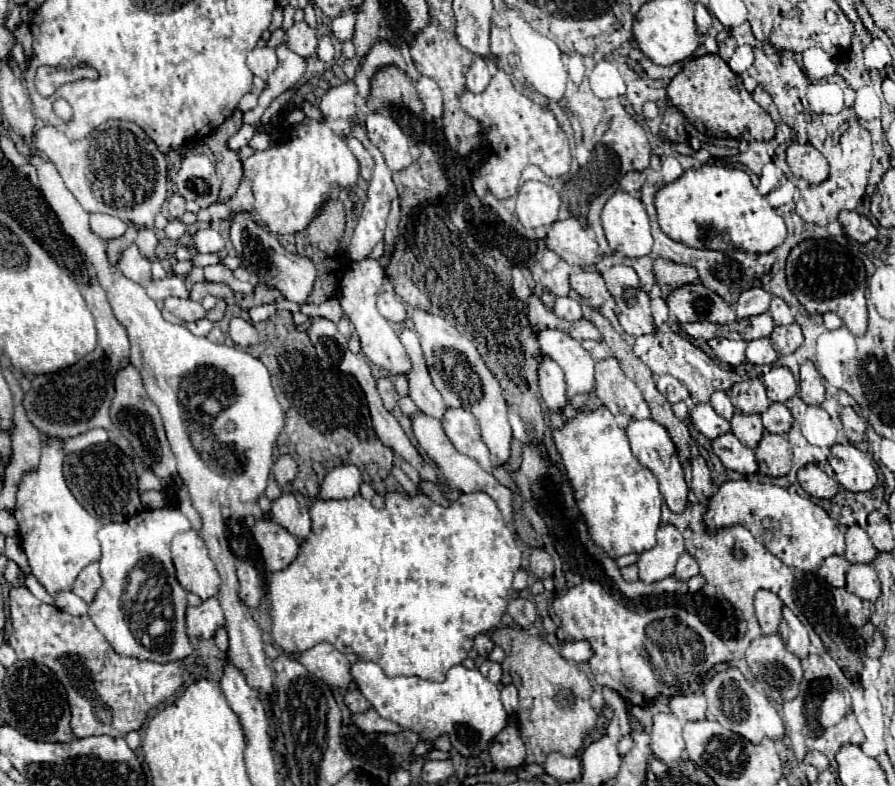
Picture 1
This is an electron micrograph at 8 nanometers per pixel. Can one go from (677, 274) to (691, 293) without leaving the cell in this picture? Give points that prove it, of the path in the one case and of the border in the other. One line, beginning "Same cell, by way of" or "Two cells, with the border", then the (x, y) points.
Two cells, with the border (665, 297), (668, 297), (670, 294), (672, 294), (674, 290), (677, 290), (678, 288), (685, 286), (686, 284), (694, 283), (696, 280), (699, 279)

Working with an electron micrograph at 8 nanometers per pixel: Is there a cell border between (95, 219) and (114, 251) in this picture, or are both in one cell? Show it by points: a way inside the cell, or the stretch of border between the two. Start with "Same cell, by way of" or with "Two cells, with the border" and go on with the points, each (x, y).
Two cells, with the border (104, 239), (122, 236), (122, 234), (124, 234), (124, 232), (128, 229), (128, 224)

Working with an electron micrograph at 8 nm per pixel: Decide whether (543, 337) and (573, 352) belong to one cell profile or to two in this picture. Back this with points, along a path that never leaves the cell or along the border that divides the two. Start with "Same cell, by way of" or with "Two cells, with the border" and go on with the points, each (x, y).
Same cell, by way of (563, 347), (573, 348)

